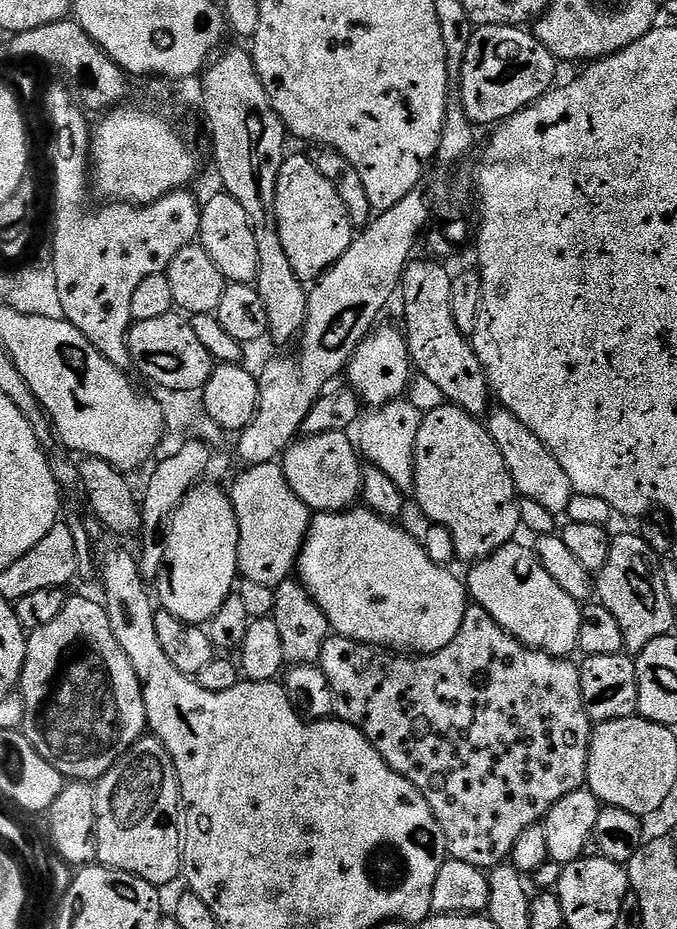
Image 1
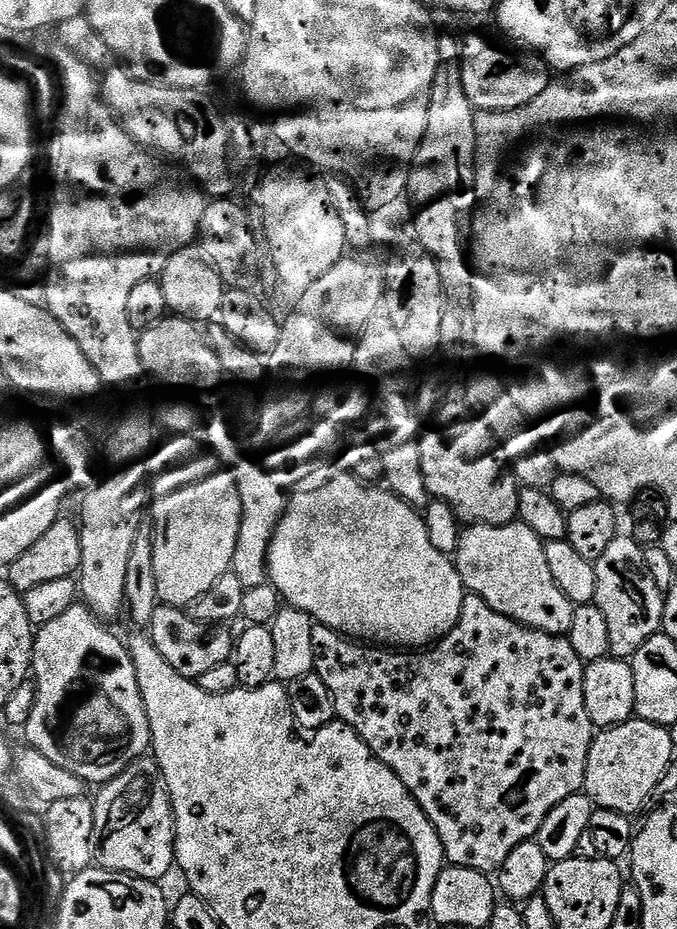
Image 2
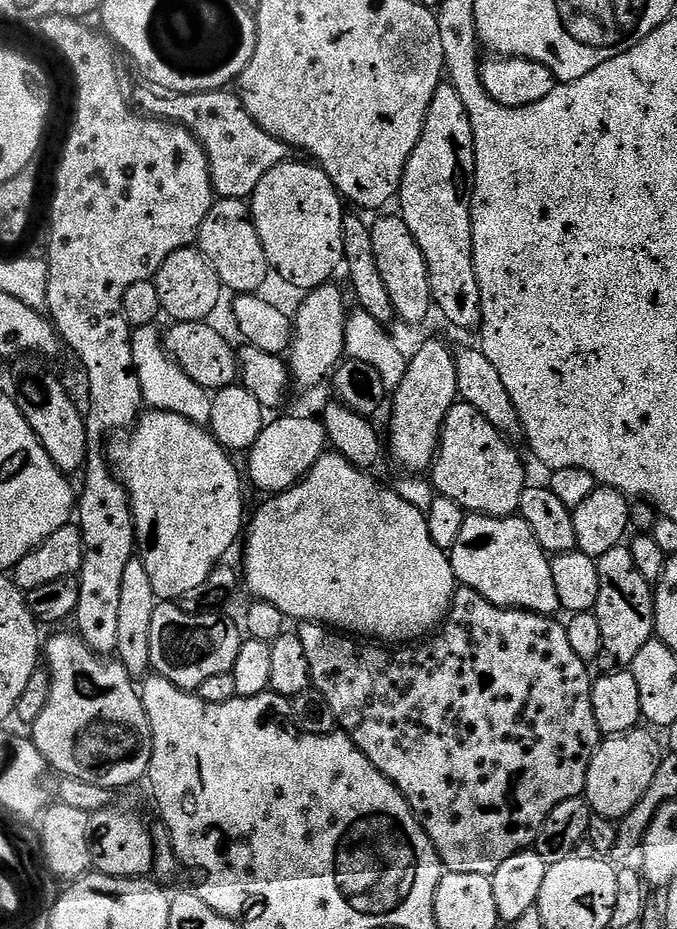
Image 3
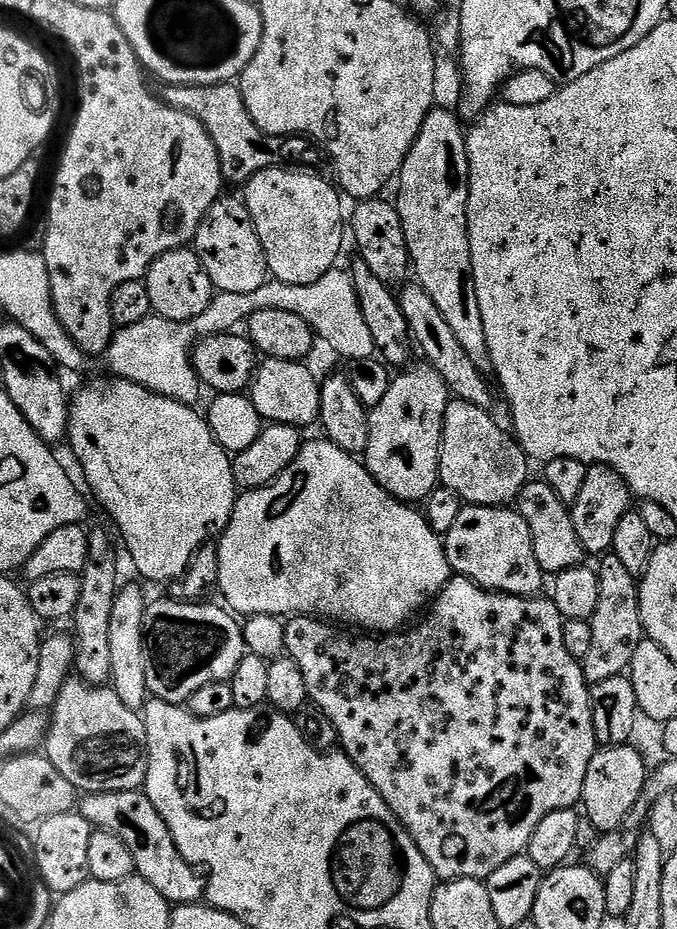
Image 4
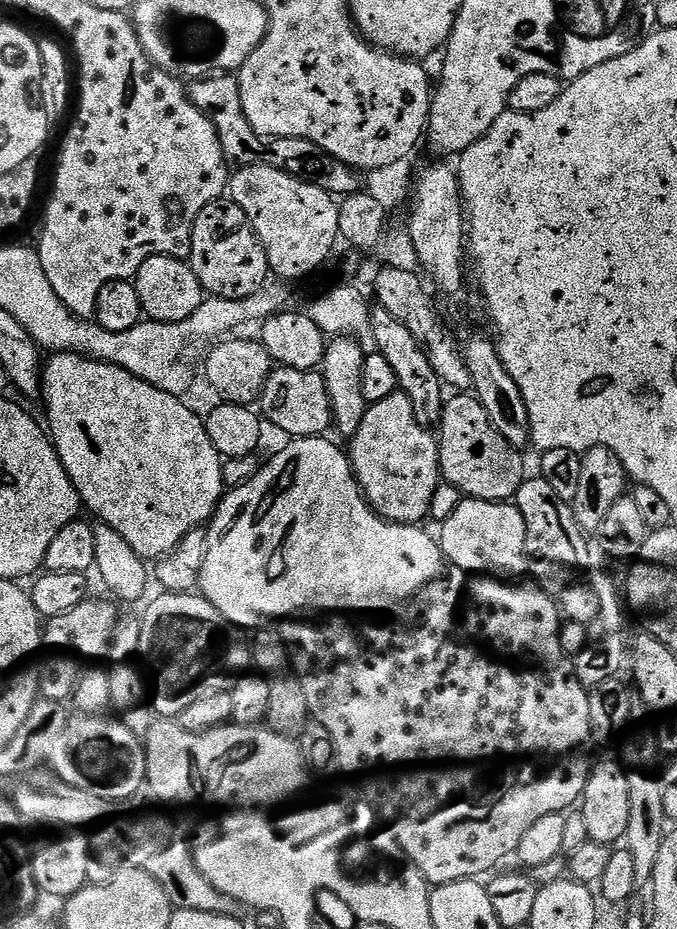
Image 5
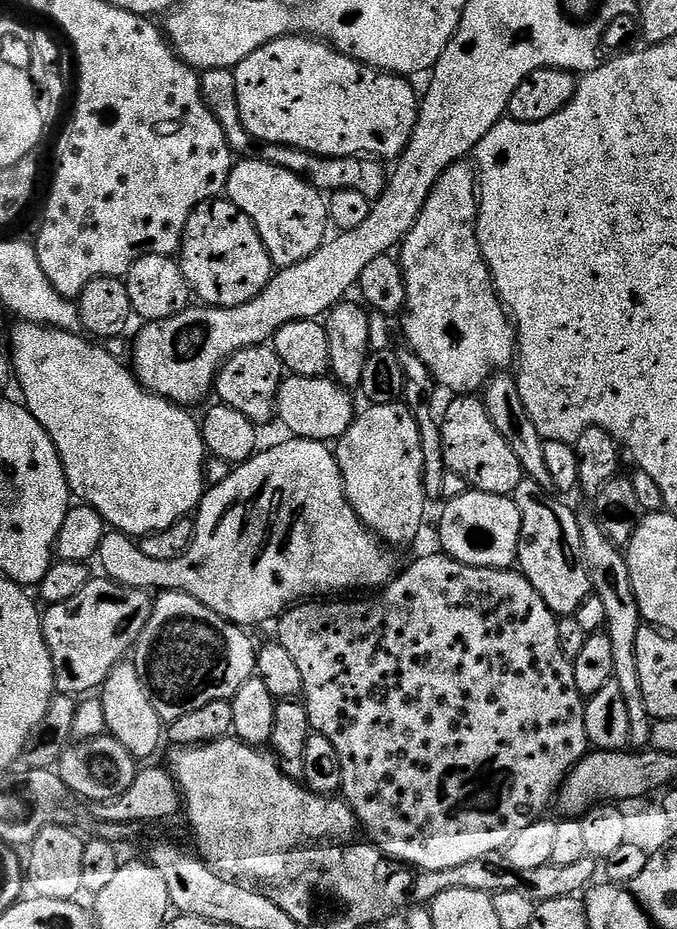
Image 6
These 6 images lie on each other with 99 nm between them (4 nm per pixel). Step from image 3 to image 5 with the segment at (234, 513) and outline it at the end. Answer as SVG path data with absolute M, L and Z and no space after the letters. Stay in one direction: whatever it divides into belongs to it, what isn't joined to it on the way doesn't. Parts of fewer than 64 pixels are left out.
M57 352L43 361L40 391L42 401L44 400L44 412L48 415L47 431L51 435L52 444L56 448L66 474L72 479L79 503L83 507L85 504L100 519L99 523L103 527L118 530L118 534L122 534L122 538L130 542L134 554L141 556L145 562L161 560L166 554L170 554L170 550L174 550L174 546L178 546L178 542L182 542L182 538L186 538L186 534L190 534L190 530L207 525L211 521L226 491L224 460L220 451L214 446L214 442L210 442L210 434L206 434L204 416L196 413L192 408L187 408L181 397L166 394L166 390L158 390L158 386L150 386L150 382L142 382L142 378L130 374L130 370L122 370L122 366L114 366L101 360L91 360L73 352Z

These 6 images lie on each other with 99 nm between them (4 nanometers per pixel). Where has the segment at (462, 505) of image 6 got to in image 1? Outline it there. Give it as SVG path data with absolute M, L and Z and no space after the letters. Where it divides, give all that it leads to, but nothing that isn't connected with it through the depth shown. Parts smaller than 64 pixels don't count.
M519 542L503 544L498 551L490 554L484 560L477 560L466 575L466 587L469 597L474 601L475 607L486 610L502 630L506 630L515 640L522 642L527 648L537 648L551 656L571 657L580 643L578 642L578 629L582 624L581 601L570 598L546 570L542 570L542 562L531 547L523 548Z

